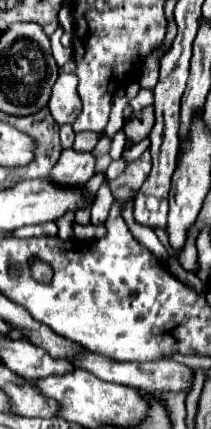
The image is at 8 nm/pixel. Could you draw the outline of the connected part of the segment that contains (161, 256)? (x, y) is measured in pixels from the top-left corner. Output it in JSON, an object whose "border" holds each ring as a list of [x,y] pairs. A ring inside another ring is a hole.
{"border":[[[128,201],[122,211],[125,222],[132,231],[133,236],[146,246],[160,261],[166,261],[169,254],[159,241],[154,230],[150,227],[138,224],[133,219],[133,201]]]}

